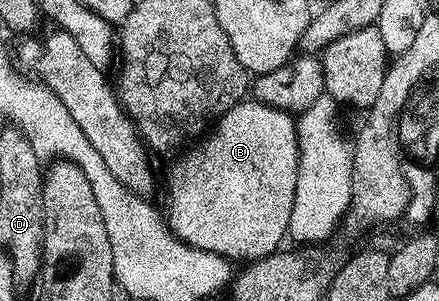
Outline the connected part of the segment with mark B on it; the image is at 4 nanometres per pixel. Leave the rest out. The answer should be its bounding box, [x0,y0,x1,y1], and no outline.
[166,98,300,262]

